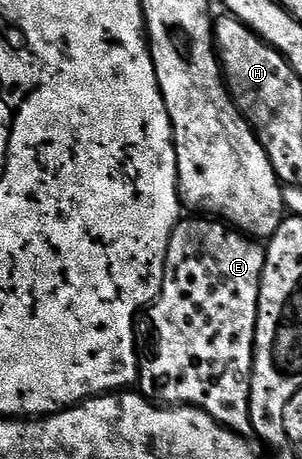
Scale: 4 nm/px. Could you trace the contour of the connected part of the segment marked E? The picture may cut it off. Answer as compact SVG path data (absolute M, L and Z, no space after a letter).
M182 219L172 232L166 255L162 291L150 306L152 353L140 358L138 389L153 403L164 407L191 407L210 416L217 425L238 438L253 436L250 415L252 356L256 350L256 320L265 246L259 240L219 220Z

